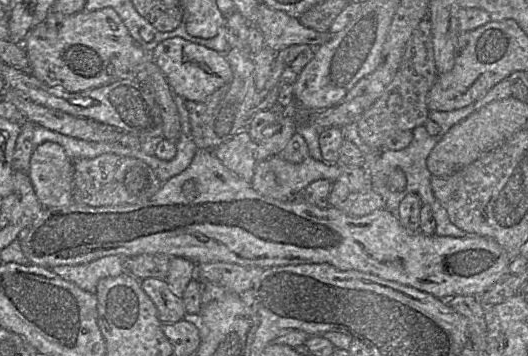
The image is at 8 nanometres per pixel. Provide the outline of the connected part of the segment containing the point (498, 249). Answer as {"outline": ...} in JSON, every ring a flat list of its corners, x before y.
{"outline":[[197,148,197,152,188,168,179,175,176,175,166,181,159,191,157,191,149,199,136,204,114,206,94,207,73,202,71,205,64,208,44,208,33,224,20,236,19,241,24,255,30,262,29,264,36,264,48,268,53,268,58,265,84,264,107,255,118,255,123,258,131,258,144,254,165,254,170,258,183,257,195,262,196,264,223,261,243,266,257,266,263,268,328,263,343,271,356,270,376,275,388,281,394,281,403,285,414,287,420,291,430,293,433,296,446,301,457,295,479,296,482,292,491,287,506,272,512,260,507,256,502,247,495,240,489,237,467,234,464,237,457,238,451,236,425,235,420,231,409,232,401,225,397,215,389,211,387,208,376,210,365,216,355,217,334,207,319,208,308,203,304,199,295,199,284,202,263,196,252,188,251,183,240,179,228,170,214,155,214,150,199,148]]}

